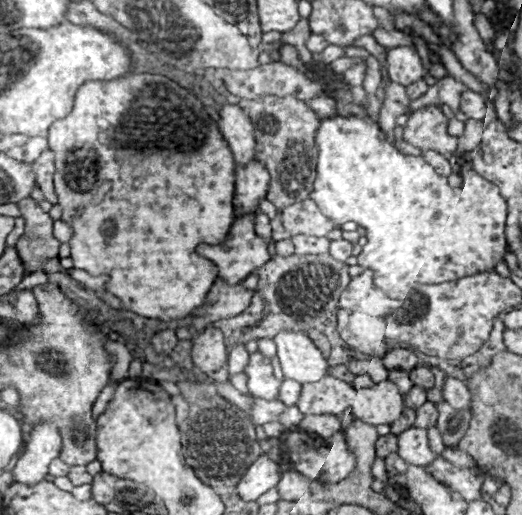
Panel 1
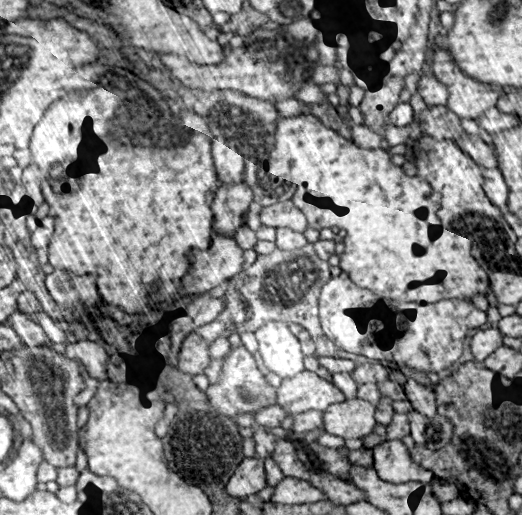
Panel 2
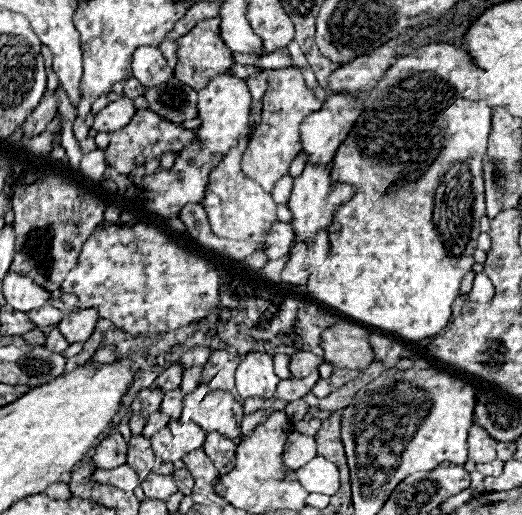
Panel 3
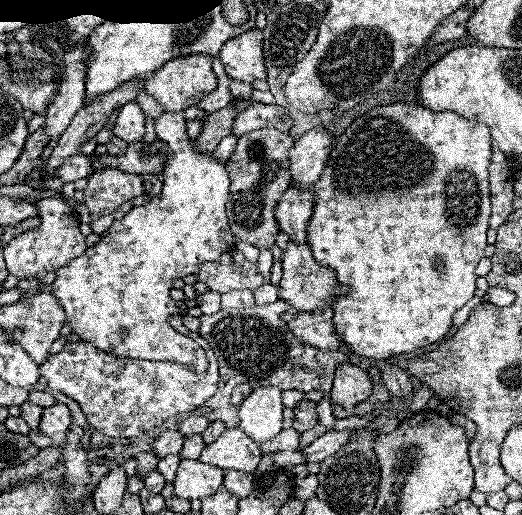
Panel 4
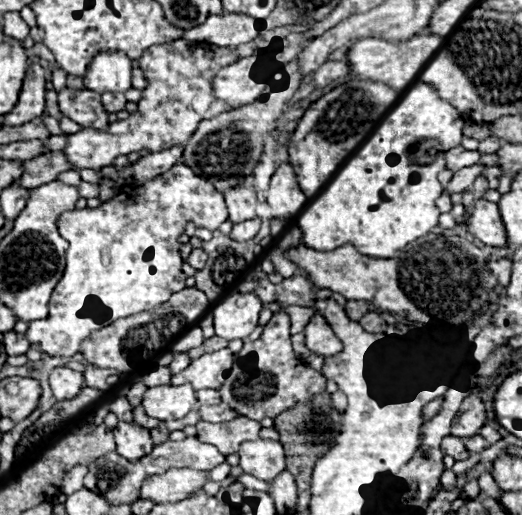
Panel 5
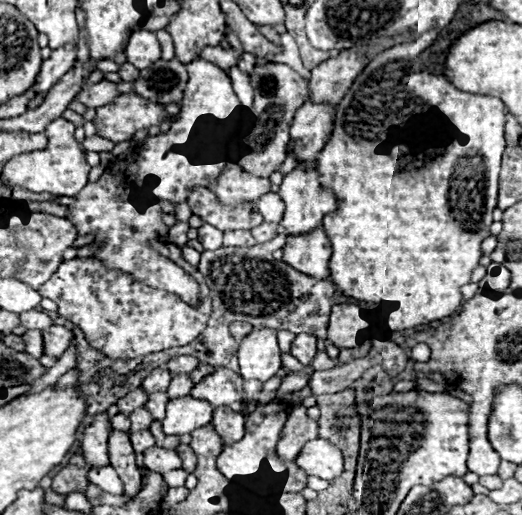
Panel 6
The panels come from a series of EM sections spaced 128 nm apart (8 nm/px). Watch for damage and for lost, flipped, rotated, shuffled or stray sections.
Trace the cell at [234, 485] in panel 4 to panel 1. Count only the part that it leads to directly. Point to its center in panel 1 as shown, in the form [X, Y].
[323, 428]

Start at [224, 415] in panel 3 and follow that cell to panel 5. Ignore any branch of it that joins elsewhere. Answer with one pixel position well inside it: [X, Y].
[208, 372]

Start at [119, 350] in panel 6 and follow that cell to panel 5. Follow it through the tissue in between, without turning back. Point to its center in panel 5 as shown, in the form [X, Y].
[124, 347]

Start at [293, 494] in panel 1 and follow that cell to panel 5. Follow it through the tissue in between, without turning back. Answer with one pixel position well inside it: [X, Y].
[176, 485]

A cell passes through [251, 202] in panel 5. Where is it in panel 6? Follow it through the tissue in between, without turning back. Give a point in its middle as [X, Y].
[202, 203]

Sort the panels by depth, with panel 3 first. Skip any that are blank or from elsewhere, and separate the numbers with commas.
3, 6, 4, 1, 2, 5

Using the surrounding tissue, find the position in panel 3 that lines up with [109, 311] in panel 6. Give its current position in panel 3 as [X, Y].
[128, 297]

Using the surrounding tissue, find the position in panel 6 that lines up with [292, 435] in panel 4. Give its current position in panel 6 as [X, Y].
[285, 370]

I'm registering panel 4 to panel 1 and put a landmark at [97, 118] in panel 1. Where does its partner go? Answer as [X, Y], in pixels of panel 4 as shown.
[437, 144]

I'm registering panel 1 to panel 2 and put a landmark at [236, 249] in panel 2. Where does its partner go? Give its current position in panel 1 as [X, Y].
[254, 246]

